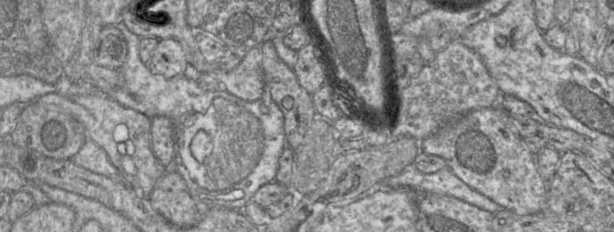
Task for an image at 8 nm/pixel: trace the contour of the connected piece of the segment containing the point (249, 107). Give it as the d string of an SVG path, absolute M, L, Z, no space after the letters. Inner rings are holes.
M119 21L115 26L124 35L128 47L126 61L119 69L124 75L125 83L107 94L124 107L138 111L151 119L165 116L173 121L175 152L177 155L179 153L179 159L188 172L189 179L185 179L186 184L202 215L214 207L243 210L263 185L276 180L280 157L287 145L284 114L273 100L269 88L265 86L260 99L247 101L229 92L206 91L196 80L185 74L178 74L169 79L155 75L151 73L148 65L141 61L141 37L132 33L123 21Z

